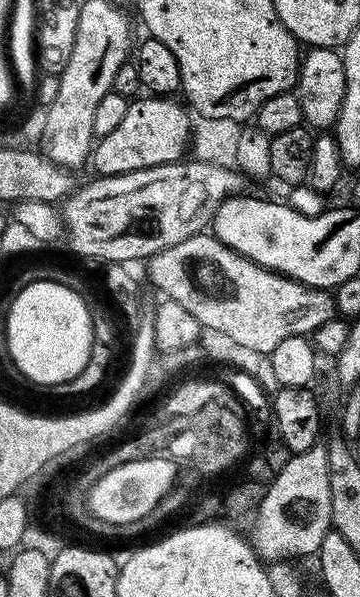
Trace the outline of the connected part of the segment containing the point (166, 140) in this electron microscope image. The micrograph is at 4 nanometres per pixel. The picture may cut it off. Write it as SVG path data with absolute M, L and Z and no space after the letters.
M153 94L131 99L120 126L116 126L112 134L101 137L92 149L95 173L98 176L115 176L132 170L144 170L148 166L179 163L191 147L192 116L185 103L177 104L176 101L169 96Z

